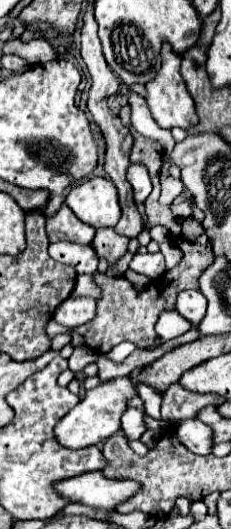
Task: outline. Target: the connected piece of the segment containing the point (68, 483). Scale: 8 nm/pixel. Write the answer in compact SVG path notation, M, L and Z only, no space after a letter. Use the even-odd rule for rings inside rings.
M87 472L75 478L67 478L63 482L55 482L55 490L67 502L115 512L117 504L125 502L139 490L139 482L131 478L107 478L101 472Z

